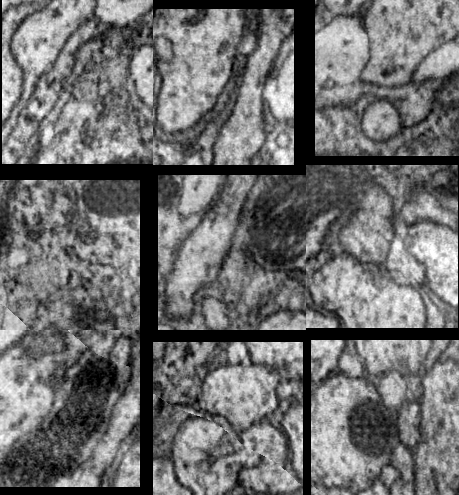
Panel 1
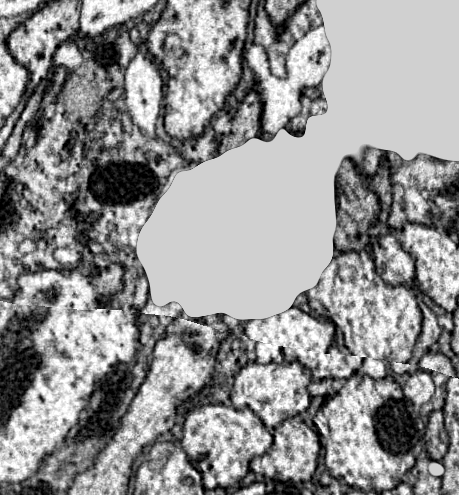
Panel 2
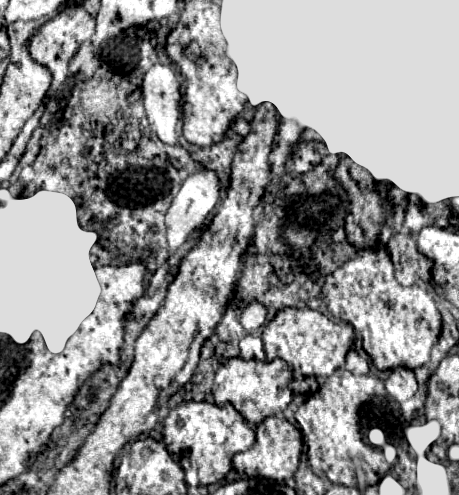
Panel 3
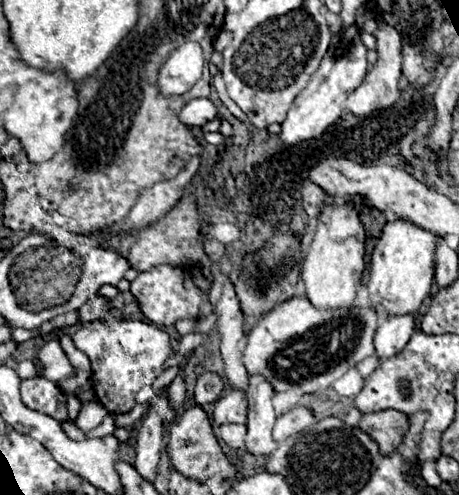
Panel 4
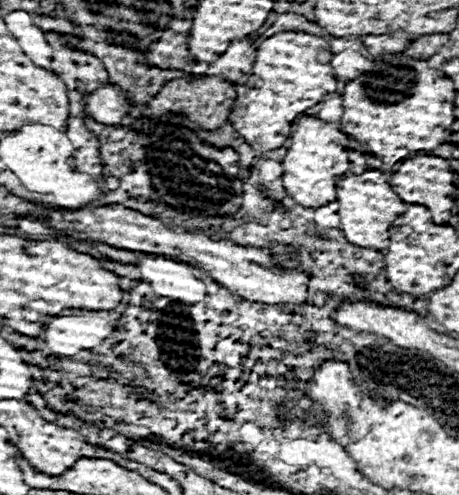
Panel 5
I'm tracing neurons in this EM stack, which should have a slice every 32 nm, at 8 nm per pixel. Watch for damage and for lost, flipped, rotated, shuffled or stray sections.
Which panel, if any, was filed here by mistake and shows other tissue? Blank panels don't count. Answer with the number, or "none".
4

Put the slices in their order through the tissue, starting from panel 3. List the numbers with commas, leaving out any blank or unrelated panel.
3, 2, 5, 1

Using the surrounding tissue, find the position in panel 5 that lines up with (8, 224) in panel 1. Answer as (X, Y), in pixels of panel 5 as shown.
(219, 447)

